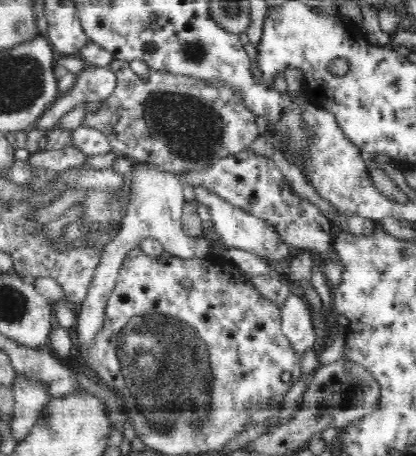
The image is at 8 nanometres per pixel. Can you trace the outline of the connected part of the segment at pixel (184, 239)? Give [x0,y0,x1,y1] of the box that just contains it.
[74,161,210,349]

